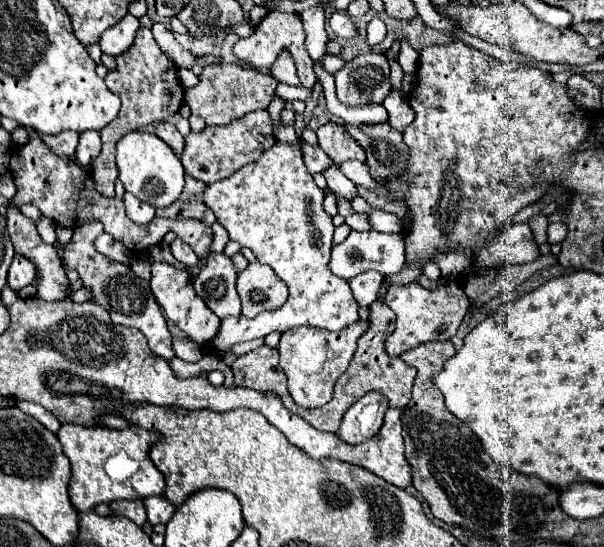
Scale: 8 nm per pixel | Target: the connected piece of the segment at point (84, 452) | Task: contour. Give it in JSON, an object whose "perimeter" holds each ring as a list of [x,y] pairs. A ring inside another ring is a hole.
{"perimeter":[[[61,425],[57,433],[65,457],[71,461],[69,497],[79,513],[89,511],[97,503],[113,503],[119,499],[141,499],[165,493],[165,477],[149,459],[151,447],[159,441],[159,433],[141,427],[107,429],[107,427],[75,427]]]}

